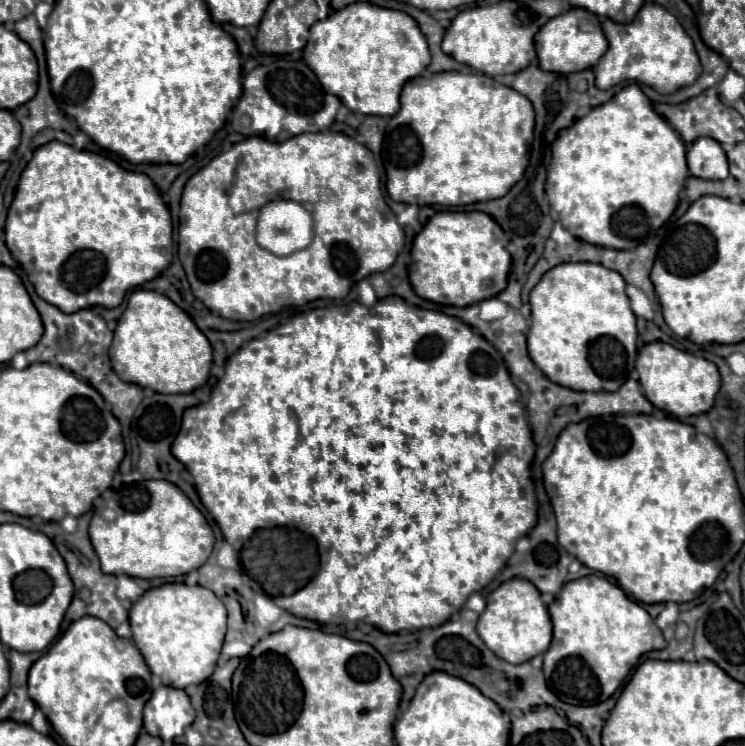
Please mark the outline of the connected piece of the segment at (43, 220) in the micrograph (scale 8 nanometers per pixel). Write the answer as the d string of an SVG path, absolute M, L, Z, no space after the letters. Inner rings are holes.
M49 141L49 143L41 145L39 149L35 149L33 159L27 163L25 171L21 173L17 193L15 193L15 199L9 207L7 221L5 221L5 241L7 241L7 247L9 247L11 255L15 257L15 261L25 269L29 281L35 285L35 291L39 293L39 297L43 297L47 303L55 305L63 313L77 313L81 309L97 307L97 305L103 305L103 307L109 307L109 309L121 305L121 301L123 301L123 297L129 289L139 287L139 285L155 279L171 263L171 257L173 257L173 253L171 253L173 251L171 215L169 215L169 209L163 203L157 187L153 185L153 181L145 173L125 171L115 161L111 161L103 155L85 150L77 151L75 147L61 143L61 141Z

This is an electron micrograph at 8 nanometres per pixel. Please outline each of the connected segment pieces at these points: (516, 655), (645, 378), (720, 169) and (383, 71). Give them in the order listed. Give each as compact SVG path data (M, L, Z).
M509 579L501 583L487 597L487 607L479 615L477 633L483 643L501 659L519 665L533 659L539 653L547 651L551 643L551 619L547 613L547 605L541 601L541 593L527 579Z
M653 341L639 349L635 369L639 373L639 383L643 387L645 397L659 409L675 415L675 417L689 417L705 413L713 407L715 395L721 385L721 377L717 365L703 359L689 355L681 349L675 349L669 343Z
M701 137L699 141L691 143L687 151L687 167L693 177L709 181L725 179L729 175L725 151L717 141L711 141L709 137Z
M347 5L347 9L331 13L325 21L317 21L311 27L311 37L303 49L303 59L319 77L319 83L327 93L341 99L355 113L391 117L399 111L399 93L405 81L421 75L431 61L427 41L413 17L407 17L395 9L381 9L375 5Z

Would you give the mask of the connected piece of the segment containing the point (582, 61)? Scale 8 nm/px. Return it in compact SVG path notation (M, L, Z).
M571 7L569 11L549 19L539 33L535 35L535 49L537 49L537 59L539 67L543 71L553 71L553 73L575 73L593 67L601 55L607 51L607 39L601 31L597 15L593 15L587 9Z

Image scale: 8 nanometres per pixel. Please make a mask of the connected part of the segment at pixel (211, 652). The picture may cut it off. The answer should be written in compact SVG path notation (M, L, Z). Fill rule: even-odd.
M165 583L161 587L145 591L141 595L131 611L129 611L129 623L133 631L133 641L141 655L145 657L145 663L153 675L159 675L163 685L171 685L177 689L185 689L187 685L197 685L203 683L207 677L211 677L223 637L225 637L225 621L227 621L227 611L225 605L217 599L217 595L201 585L185 585L185 583Z

